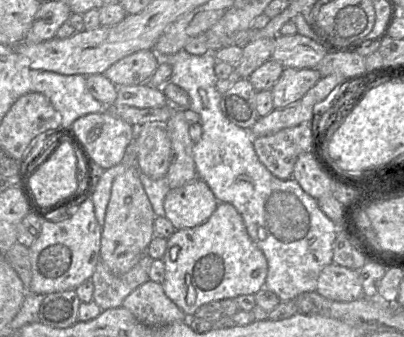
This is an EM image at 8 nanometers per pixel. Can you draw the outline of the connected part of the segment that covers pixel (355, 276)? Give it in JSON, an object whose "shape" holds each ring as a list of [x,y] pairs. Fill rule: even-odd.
{"shape":[[[331,263],[321,271],[316,292],[323,297],[338,301],[351,302],[363,297],[358,270]]]}

